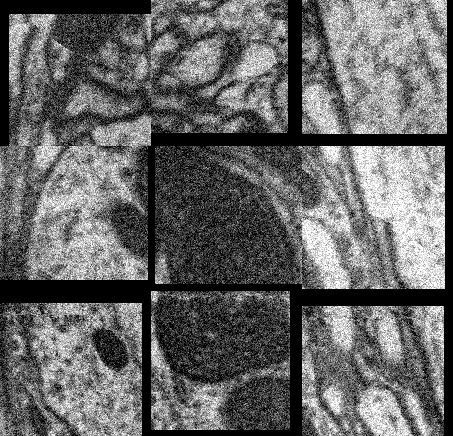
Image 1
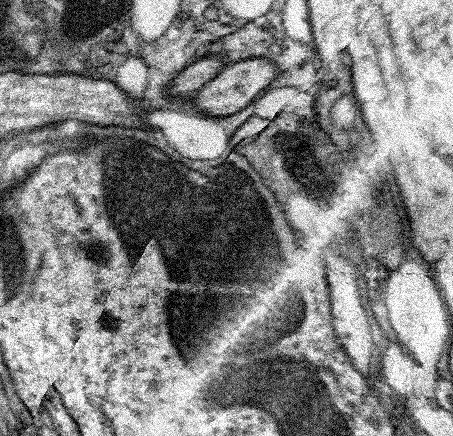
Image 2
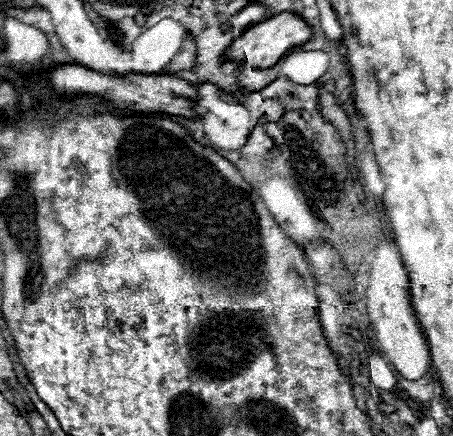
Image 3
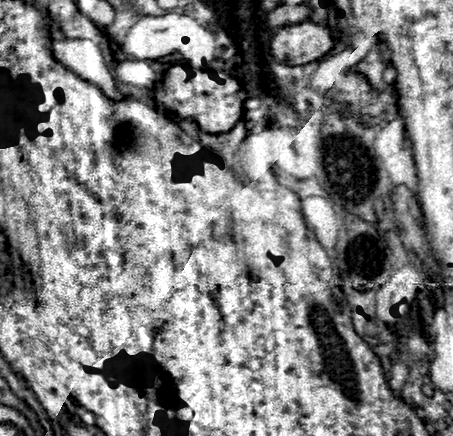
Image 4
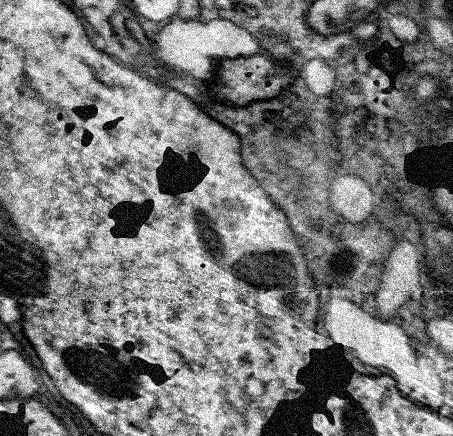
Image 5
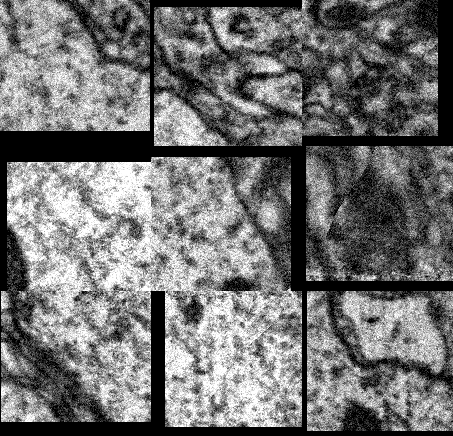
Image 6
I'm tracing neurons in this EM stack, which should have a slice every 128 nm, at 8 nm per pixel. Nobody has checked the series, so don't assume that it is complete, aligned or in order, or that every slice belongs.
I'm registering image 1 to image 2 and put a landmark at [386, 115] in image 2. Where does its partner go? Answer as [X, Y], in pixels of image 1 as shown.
[362, 101]

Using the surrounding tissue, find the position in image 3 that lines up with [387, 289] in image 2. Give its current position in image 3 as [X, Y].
[366, 300]

